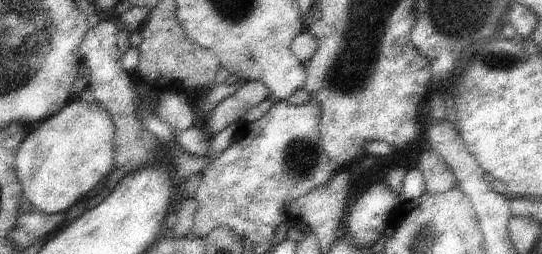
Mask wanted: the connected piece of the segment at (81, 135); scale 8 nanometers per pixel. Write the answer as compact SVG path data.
M72 97L56 115L34 125L16 153L18 183L34 211L48 215L66 213L92 187L96 187L116 165L114 123L98 101L84 103Z

